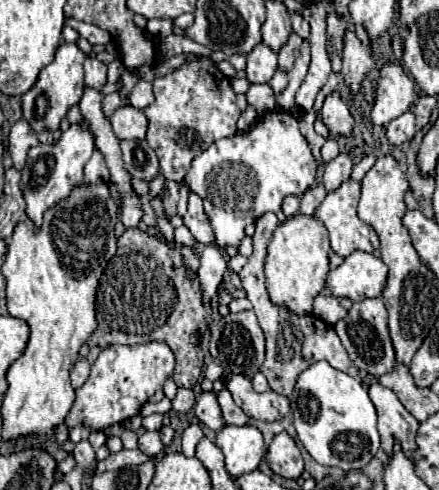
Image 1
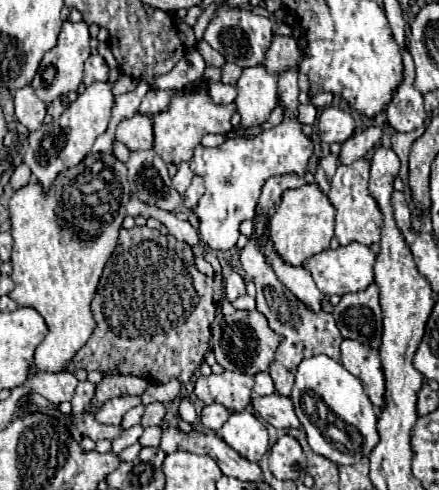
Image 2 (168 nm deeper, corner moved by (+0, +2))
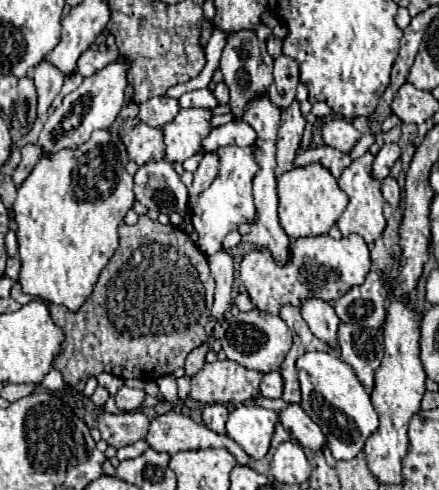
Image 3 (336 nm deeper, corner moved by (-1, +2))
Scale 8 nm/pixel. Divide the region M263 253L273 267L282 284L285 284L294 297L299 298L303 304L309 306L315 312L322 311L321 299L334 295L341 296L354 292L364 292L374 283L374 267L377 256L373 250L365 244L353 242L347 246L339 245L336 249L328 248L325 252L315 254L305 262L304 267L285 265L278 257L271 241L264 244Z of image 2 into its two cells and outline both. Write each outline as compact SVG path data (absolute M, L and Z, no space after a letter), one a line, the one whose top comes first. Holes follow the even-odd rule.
M271 241L264 244L263 253L267 256L268 262L270 262L281 283L293 292L294 297L299 298L311 310L315 312L322 311L321 299L324 295L315 285L315 281L313 281L307 267L285 265L285 262L275 253Z
M353 242L347 246L339 245L336 249L328 248L325 252L315 254L305 262L304 267L309 269L315 285L324 297L341 296L354 292L364 292L374 283L374 267L377 256L365 244Z

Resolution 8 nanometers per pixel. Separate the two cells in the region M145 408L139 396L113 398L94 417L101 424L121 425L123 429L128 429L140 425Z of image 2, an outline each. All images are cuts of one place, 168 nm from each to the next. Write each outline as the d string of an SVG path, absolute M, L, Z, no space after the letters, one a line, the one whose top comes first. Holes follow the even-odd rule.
M139 396L113 398L107 401L97 414L94 414L95 421L101 424L119 426L125 413L139 404L142 404Z
M142 403L129 409L129 411L127 411L123 416L122 422L120 424L121 427L123 429L128 429L132 426L140 425L145 408L145 405Z

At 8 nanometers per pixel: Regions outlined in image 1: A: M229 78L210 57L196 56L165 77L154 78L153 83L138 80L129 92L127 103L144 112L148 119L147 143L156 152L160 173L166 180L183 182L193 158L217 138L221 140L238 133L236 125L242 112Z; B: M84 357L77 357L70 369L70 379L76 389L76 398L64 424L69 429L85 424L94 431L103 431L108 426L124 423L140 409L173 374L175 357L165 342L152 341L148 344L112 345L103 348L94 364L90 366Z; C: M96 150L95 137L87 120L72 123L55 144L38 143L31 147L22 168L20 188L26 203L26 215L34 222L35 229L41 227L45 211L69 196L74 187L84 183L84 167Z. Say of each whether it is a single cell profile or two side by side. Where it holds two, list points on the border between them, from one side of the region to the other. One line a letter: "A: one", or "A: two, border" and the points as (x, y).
A: two, border (152, 83), (153, 100), (142, 111)
B: two, border (91, 366), (88, 377), (76, 389)
C: one

